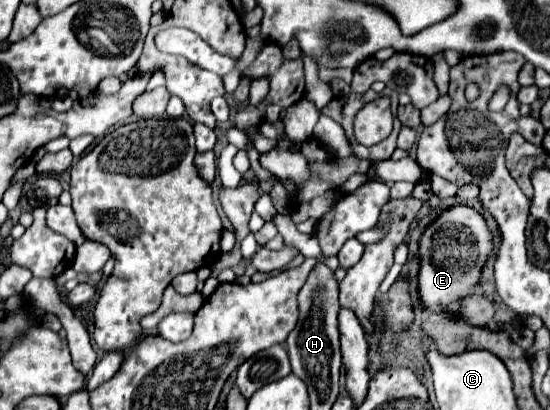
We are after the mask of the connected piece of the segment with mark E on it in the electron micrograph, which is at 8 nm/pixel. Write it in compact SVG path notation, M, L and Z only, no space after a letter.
M455 205L441 213L441 217L425 229L419 245L419 291L423 305L447 307L449 303L455 303L461 297L475 293L481 269L491 255L491 249L491 231L485 219L475 209L467 205Z

